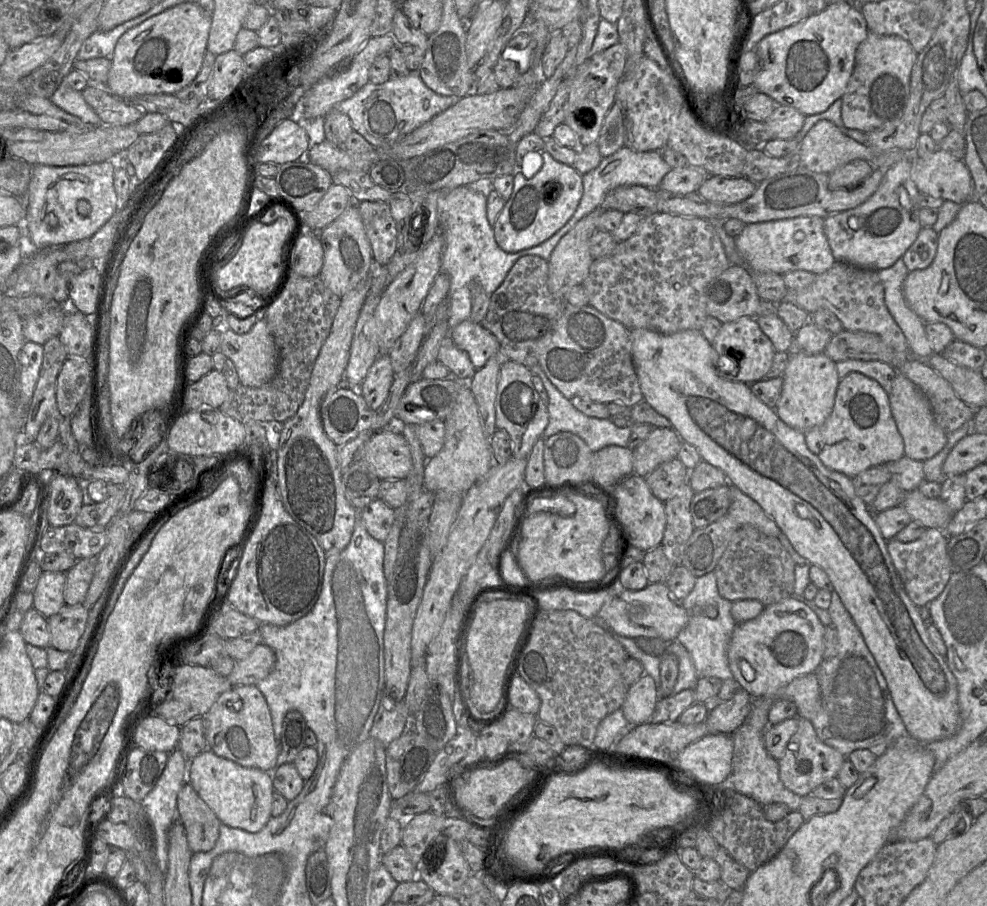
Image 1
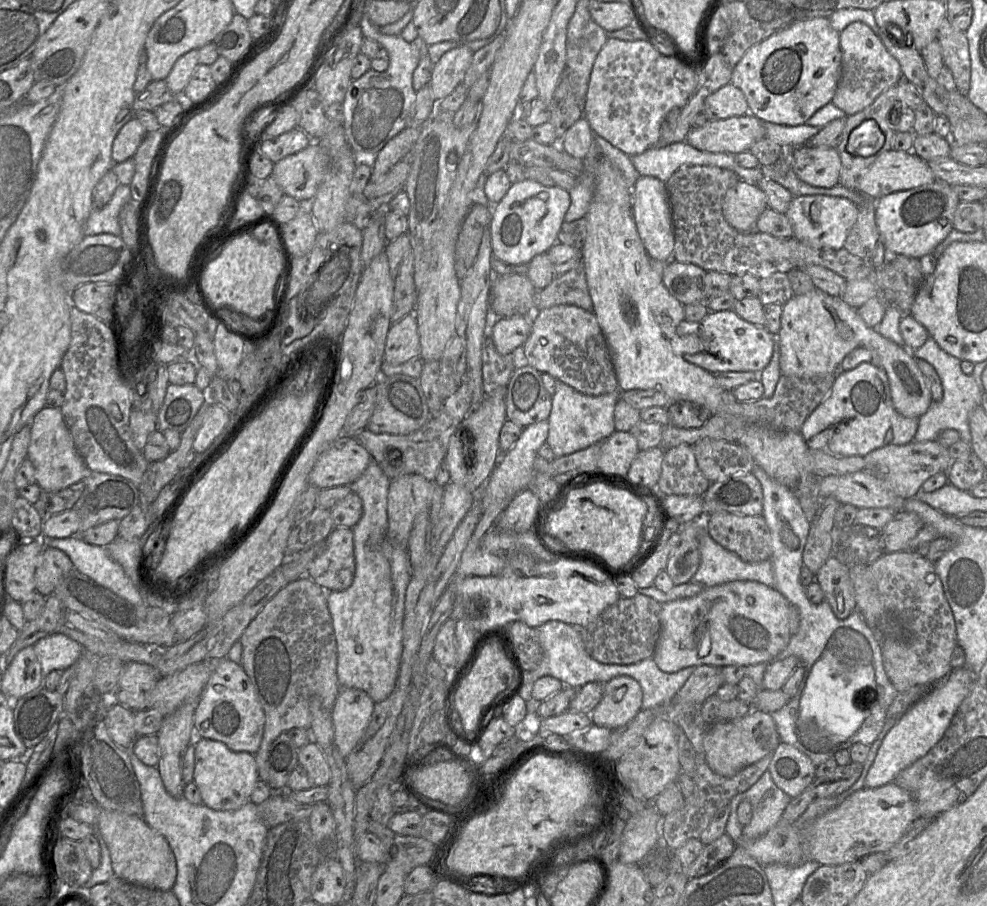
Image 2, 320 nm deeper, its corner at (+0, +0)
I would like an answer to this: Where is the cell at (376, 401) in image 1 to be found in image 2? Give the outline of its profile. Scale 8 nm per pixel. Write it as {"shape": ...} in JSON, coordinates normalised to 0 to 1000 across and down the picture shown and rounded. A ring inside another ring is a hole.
{"shape":[[[415,345],[393,364],[389,398],[403,403],[426,394],[426,376],[419,345]]]}

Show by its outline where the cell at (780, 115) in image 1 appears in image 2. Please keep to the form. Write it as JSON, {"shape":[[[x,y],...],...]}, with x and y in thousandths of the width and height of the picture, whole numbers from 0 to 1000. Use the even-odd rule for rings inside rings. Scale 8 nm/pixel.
{"shape":[[[761,125],[754,128],[719,132],[709,141],[699,142],[694,156],[707,166],[746,171],[758,167],[766,156],[775,151],[773,135],[777,134],[772,134]]]}

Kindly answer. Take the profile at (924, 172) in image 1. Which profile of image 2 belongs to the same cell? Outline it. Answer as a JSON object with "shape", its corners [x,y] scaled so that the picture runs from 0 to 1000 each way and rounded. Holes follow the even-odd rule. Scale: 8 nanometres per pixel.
{"shape":[[[924,167],[895,168],[869,198],[868,211],[877,219],[891,219],[910,211],[943,203],[948,196],[940,179]]]}

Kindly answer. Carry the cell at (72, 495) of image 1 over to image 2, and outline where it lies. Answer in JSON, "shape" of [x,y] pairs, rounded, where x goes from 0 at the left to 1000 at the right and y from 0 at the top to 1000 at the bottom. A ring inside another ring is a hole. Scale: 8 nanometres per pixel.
{"shape":[[[44,449],[31,461],[27,506],[34,515],[36,533],[44,543],[59,543],[92,522],[76,493],[61,450]]]}

